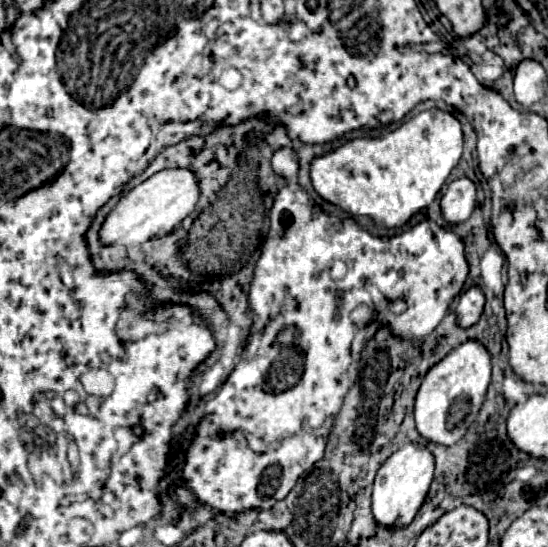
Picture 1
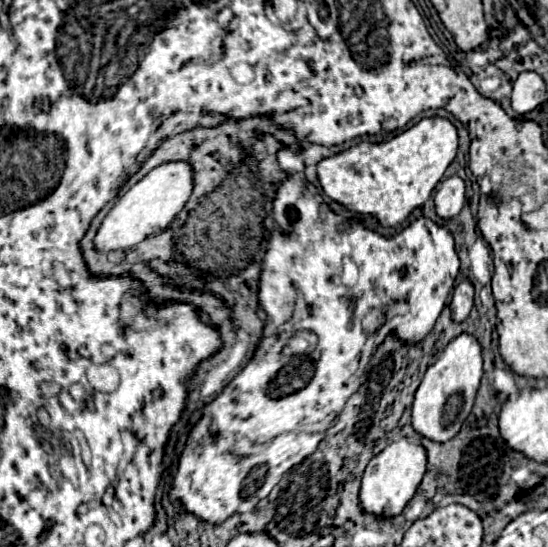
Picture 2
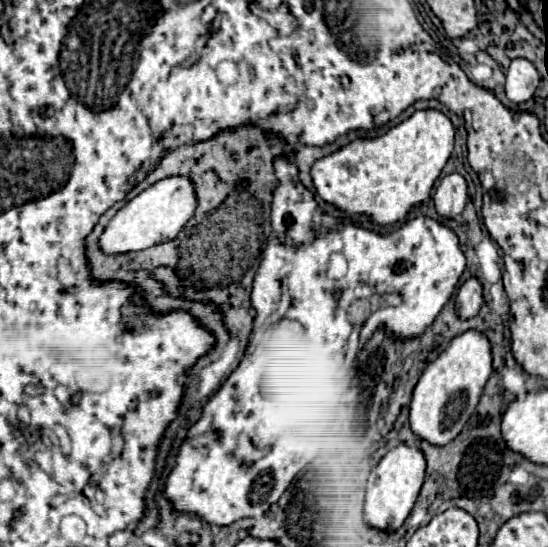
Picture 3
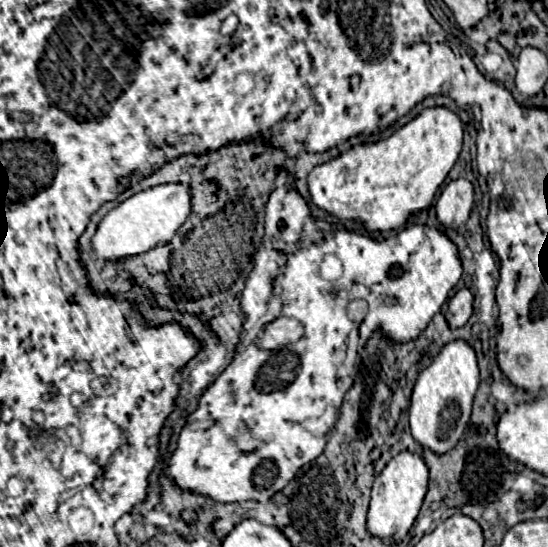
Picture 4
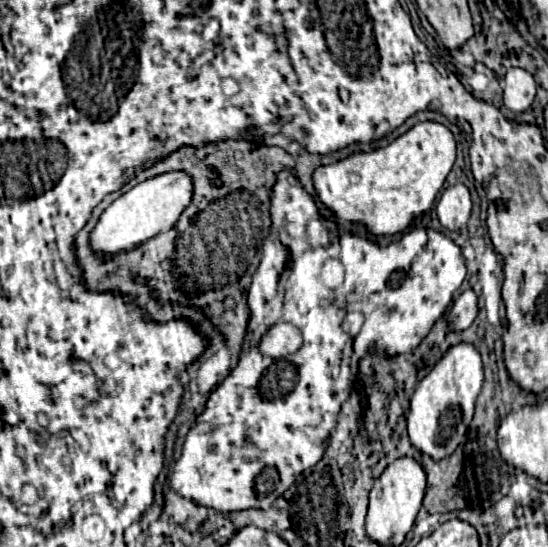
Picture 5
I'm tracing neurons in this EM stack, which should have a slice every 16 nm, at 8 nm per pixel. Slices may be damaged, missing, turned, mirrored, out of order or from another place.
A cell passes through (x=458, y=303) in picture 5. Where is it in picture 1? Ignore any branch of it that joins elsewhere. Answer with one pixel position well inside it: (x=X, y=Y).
(x=469, y=310)

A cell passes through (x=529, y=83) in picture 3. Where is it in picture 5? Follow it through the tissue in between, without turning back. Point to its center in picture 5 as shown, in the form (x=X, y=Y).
(x=520, y=88)

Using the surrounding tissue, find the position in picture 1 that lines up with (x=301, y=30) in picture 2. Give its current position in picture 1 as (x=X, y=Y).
(x=288, y=25)

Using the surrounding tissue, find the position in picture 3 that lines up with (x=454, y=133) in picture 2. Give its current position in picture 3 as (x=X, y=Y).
(x=450, y=125)

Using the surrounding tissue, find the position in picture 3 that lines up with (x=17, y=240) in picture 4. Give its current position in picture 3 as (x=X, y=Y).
(x=22, y=240)

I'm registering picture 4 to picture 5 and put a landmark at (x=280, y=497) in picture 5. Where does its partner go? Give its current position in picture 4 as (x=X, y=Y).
(x=278, y=491)

